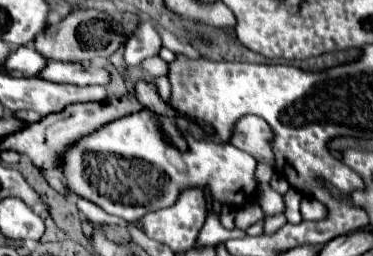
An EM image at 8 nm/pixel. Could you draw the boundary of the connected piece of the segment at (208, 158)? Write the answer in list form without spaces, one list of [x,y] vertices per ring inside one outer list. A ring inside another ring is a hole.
[[[147,110],[139,111],[111,121],[107,127],[95,131],[95,135],[81,139],[75,149],[71,147],[71,151],[67,151],[59,171],[63,173],[67,189],[91,199],[107,213],[125,221],[137,221],[147,211],[169,207],[183,187],[207,187],[219,203],[229,203],[235,209],[255,201],[257,185],[253,171],[257,161],[251,155],[237,147],[195,141],[189,135],[185,135],[185,139],[189,151],[181,153],[165,139]],[[103,155],[113,155],[115,163],[103,165]]]

